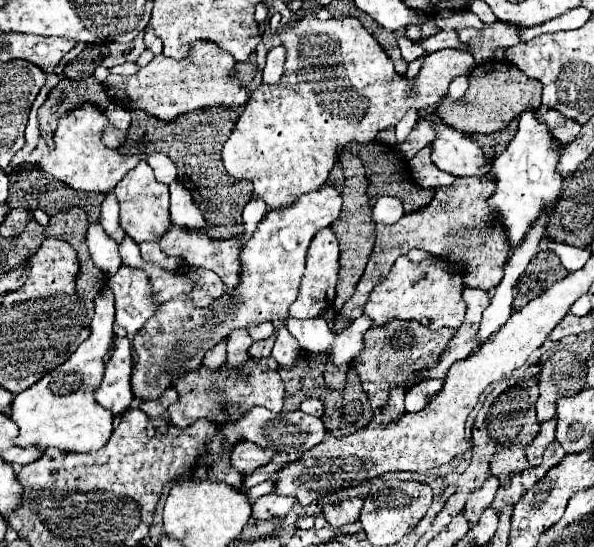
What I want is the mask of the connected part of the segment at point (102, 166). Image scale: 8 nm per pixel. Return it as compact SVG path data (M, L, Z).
M86 102L66 112L58 120L58 128L54 132L54 148L48 154L44 154L44 158L36 166L52 174L60 182L68 184L70 188L84 192L110 192L116 186L116 182L142 160L142 152L122 154L120 148L108 148L102 142L106 126L108 118L104 116L104 110L100 110L96 104Z

